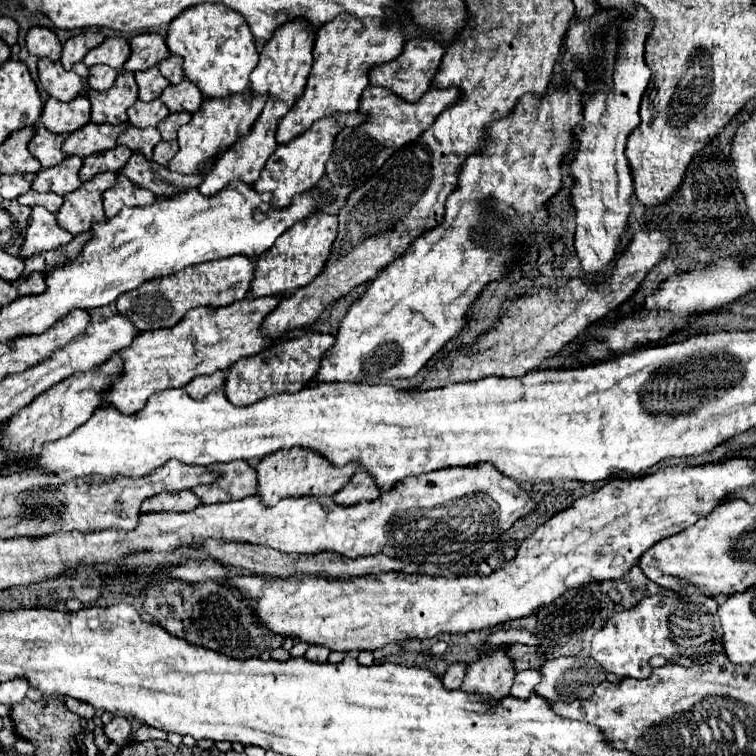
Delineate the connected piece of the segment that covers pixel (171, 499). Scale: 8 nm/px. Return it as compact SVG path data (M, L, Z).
M189 490L163 492L163 494L143 500L141 512L189 512L199 504L201 500Z

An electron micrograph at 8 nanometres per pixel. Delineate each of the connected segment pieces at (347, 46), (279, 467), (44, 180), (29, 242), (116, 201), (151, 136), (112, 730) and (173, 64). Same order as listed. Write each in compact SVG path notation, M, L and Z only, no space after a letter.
M337 16L335 20L319 26L313 44L313 68L305 84L303 96L279 120L277 144L285 144L301 136L309 126L325 116L337 112L355 112L359 108L361 92L369 84L369 68L395 60L403 50L405 38L393 28L387 30L379 20L359 20L355 16Z
M291 448L281 450L271 456L265 456L255 466L257 472L257 496L263 504L273 506L283 498L299 498L299 496L333 496L337 490L341 490L353 472L357 470L357 464L347 464L343 468L331 466L323 456L319 456L313 450L303 448Z
M67 156L61 164L47 170L39 170L31 188L35 192L55 192L59 196L65 196L81 186L81 180L77 176L79 168L81 168L81 158Z
M35 206L27 220L27 232L23 240L23 258L59 248L67 244L71 238L73 236L65 228L59 228L55 214L51 214L43 206Z
M121 172L115 174L115 184L103 194L103 204L105 204L105 216L113 218L123 206L147 206L155 200L153 192L147 188L135 188L127 176Z
M129 126L121 136L119 136L119 144L129 146L133 152L141 152L147 158L151 158L155 144L161 140L161 134L157 128L135 128Z
M113 718L105 728L103 728L105 736L115 742L119 748L123 748L123 744L129 744L129 734L131 734L131 724L127 718Z
M175 54L167 56L165 60L161 60L161 62L157 64L157 68L161 70L161 74L163 74L171 84L179 84L179 82L185 78L185 74L183 74L183 70L181 70L181 58L175 56Z

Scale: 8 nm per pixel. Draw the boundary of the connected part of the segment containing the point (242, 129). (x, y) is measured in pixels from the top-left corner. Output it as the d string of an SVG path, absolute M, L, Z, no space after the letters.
M249 88L243 94L233 94L219 100L217 98L205 100L203 108L193 114L191 122L179 128L179 136L177 136L179 152L171 158L167 168L179 174L203 174L205 166L211 164L211 160L221 156L241 136L251 132L251 126L257 122L265 102L267 102L267 96L257 96Z

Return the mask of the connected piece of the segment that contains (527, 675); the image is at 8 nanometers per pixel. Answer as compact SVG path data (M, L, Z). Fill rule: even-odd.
M535 668L517 672L517 674L515 674L515 682L513 682L513 686L511 686L511 694L513 694L515 698L527 700L527 698L533 694L535 686L539 684L539 680L541 680L541 672L535 670Z

